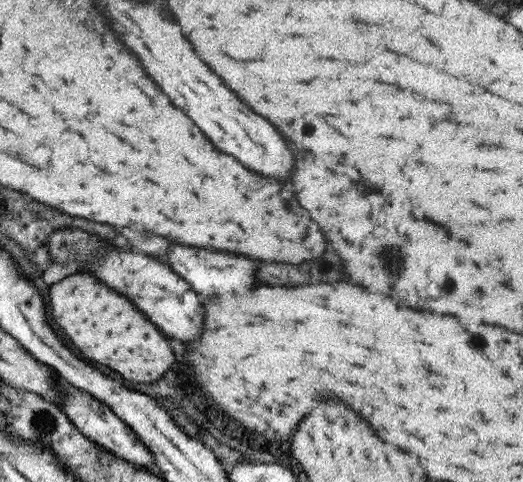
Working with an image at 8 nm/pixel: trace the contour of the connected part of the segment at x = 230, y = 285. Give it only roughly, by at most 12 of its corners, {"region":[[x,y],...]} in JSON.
{"region":[[171,246],[165,264],[193,292],[243,292],[257,262]]}

